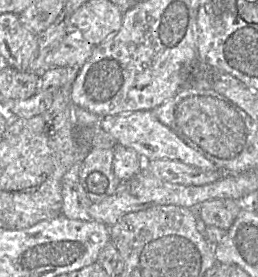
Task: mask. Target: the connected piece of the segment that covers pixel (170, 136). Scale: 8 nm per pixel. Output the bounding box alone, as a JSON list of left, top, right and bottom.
[101,110,219,170]

